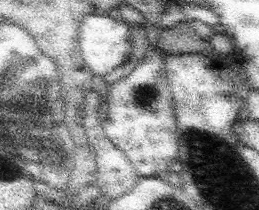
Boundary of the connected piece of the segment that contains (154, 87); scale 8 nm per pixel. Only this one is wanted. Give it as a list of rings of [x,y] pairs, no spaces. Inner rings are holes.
[[[149,46],[143,60],[131,70],[127,76],[119,78],[105,92],[107,102],[107,118],[103,120],[105,136],[117,146],[131,168],[141,178],[167,174],[173,162],[177,162],[179,146],[177,146],[177,116],[175,102],[171,94],[171,84],[165,72],[165,60],[161,50]]]

